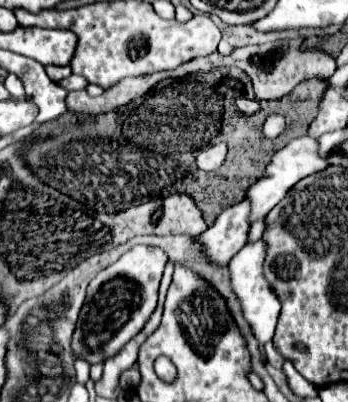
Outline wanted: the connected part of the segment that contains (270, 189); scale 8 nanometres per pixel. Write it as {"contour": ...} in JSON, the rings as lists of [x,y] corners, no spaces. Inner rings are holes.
{"contour":[[[300,136],[290,140],[284,148],[276,150],[270,164],[266,166],[266,172],[260,180],[256,180],[248,190],[246,190],[246,200],[252,200],[252,222],[258,218],[264,218],[268,214],[268,208],[274,208],[288,192],[288,188],[292,188],[298,180],[320,172],[328,166],[328,162],[324,158],[320,158],[316,154],[316,140],[310,136]]]}

